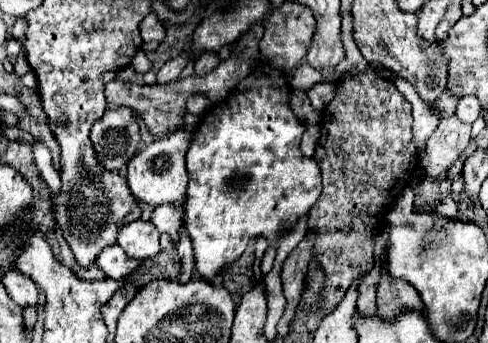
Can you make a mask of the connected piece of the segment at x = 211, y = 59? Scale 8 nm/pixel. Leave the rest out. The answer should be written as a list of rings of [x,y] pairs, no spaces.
[[[213,51],[213,55],[199,55],[195,61],[195,73],[197,75],[205,75],[209,71],[213,71],[217,65],[221,63],[219,55]]]

